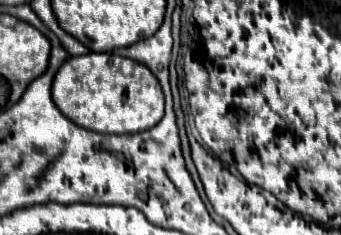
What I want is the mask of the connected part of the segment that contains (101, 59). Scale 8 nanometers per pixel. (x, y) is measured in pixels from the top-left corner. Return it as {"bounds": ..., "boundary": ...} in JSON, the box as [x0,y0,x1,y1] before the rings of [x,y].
{"bounds":[52,54,164,134],"boundary":[[[84,54],[68,58],[54,76],[52,100],[76,126],[100,134],[142,132],[164,116],[164,94],[156,76],[140,62],[116,54]]]}

